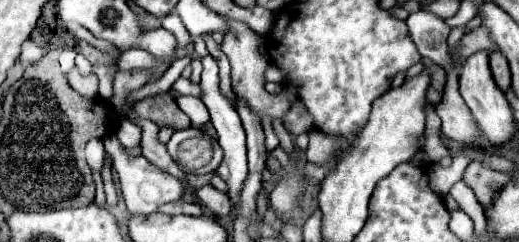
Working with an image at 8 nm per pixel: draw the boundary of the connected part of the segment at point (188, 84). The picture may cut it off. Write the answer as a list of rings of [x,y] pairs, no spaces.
[[[179,78],[179,80],[173,84],[173,90],[181,92],[181,94],[195,94],[195,96],[197,96],[197,92],[202,93],[199,84],[195,85],[191,80],[185,80],[185,78]]]

